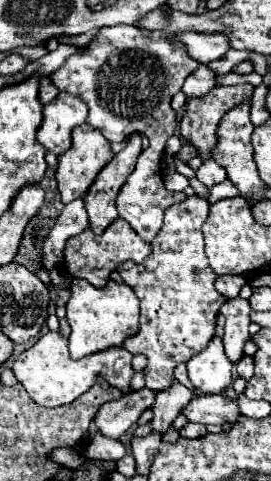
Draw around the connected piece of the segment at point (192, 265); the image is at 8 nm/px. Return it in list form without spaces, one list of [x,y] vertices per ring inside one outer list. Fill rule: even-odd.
[[[198,195],[168,207],[162,229],[152,241],[152,253],[140,265],[126,261],[118,267],[122,281],[140,299],[140,331],[126,339],[124,347],[132,355],[142,353],[148,357],[144,373],[146,387],[152,391],[170,389],[176,381],[176,365],[190,361],[208,345],[214,337],[216,315],[222,303],[228,301],[228,297],[222,297],[222,293],[216,291],[216,275],[204,253],[202,223],[208,217],[208,209],[210,203]]]

